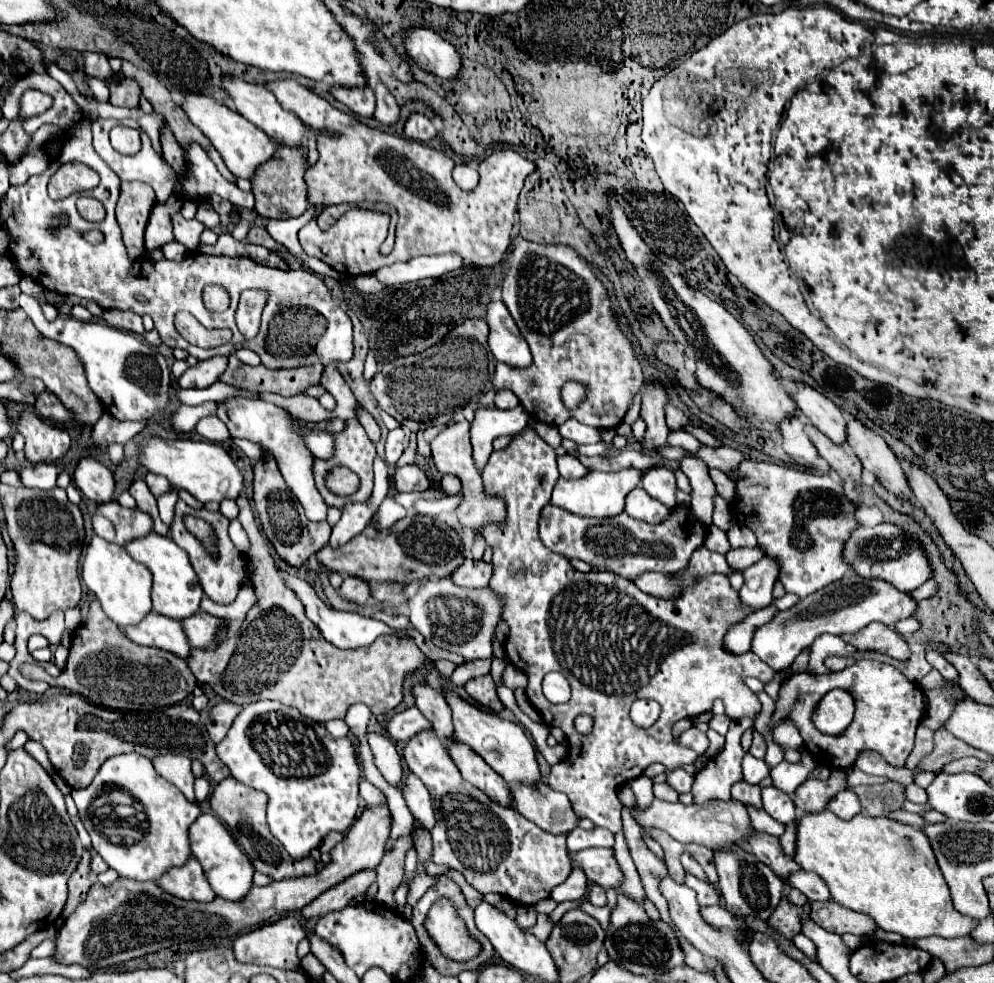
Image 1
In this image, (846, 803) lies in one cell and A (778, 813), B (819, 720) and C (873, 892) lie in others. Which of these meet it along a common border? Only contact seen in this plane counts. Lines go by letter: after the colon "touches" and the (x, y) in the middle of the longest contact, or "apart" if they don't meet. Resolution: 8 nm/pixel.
A: apart
B: apart
C: touches (841, 817)

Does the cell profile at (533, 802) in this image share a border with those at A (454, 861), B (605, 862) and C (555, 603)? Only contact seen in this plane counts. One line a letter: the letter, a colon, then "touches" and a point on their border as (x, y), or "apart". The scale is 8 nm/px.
A: touches (535, 824)
B: apart
C: touches (565, 795)

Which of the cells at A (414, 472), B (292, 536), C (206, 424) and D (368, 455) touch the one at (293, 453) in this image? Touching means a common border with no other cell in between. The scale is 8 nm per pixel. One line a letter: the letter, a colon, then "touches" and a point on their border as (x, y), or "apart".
A: apart
B: touches (290, 489)
C: touches (224, 425)
D: touches (317, 486)

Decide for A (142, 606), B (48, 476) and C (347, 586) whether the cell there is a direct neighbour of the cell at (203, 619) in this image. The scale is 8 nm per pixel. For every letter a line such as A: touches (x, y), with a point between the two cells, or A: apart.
A: apart
B: apart
C: apart

